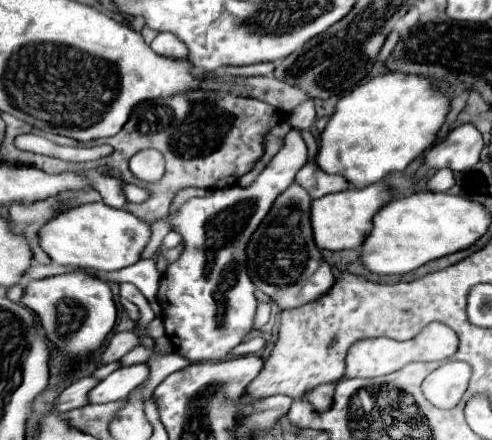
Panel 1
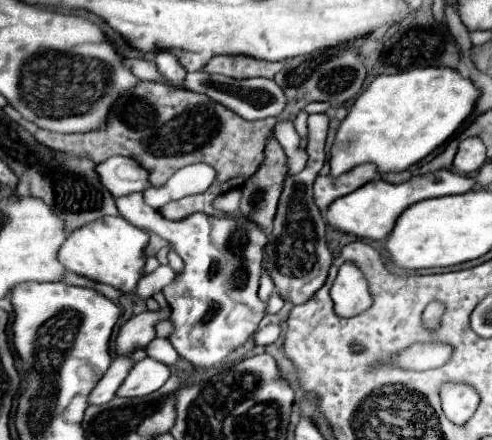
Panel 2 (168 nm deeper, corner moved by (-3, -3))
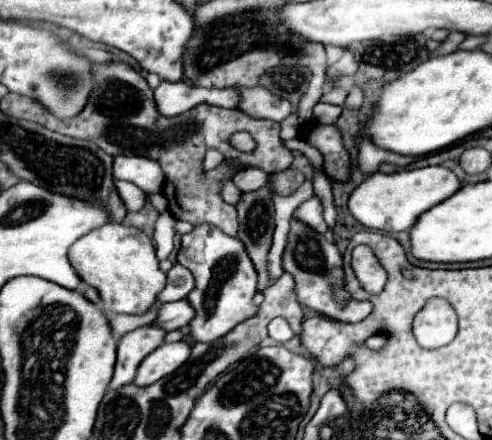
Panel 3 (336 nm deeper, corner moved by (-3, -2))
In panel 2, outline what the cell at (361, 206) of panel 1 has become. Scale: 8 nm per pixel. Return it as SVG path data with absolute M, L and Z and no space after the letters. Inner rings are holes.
M440 169L440 171L432 171L432 173L424 173L424 175L414 175L412 179L398 183L398 185L388 183L384 179L374 179L370 183L366 183L364 187L352 191L350 195L336 199L326 211L326 221L328 221L328 225L332 225L344 233L352 233L360 239L368 239L368 241L386 239L392 233L396 219L410 205L424 201L424 199L460 195L460 193L470 191L472 185L474 185L474 179L458 175L458 173L448 171L448 169Z

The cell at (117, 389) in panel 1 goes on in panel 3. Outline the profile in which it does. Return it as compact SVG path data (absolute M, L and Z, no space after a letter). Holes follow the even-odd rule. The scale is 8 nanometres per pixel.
M174 342L174 344L158 346L138 366L134 384L136 386L148 386L148 384L172 374L174 370L178 370L188 360L188 354L190 354L190 346L186 342Z

